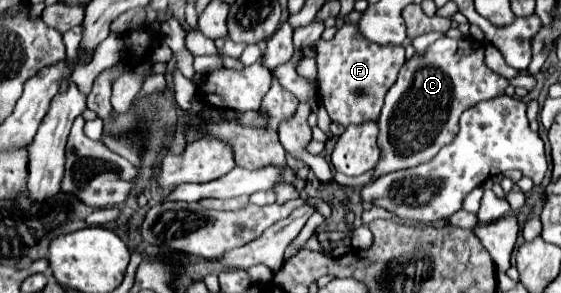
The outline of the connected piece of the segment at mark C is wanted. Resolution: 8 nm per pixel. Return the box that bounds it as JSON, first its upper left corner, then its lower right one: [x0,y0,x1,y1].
[374,39,508,177]

